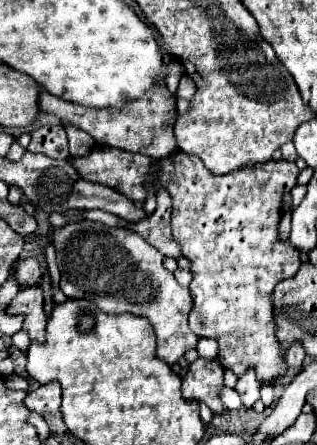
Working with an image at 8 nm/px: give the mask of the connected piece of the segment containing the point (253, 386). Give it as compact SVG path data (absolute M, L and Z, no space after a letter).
M247 370L247 372L239 378L235 390L239 392L239 396L241 396L245 408L251 408L251 406L259 400L259 388L261 388L261 384L257 382L253 370Z

